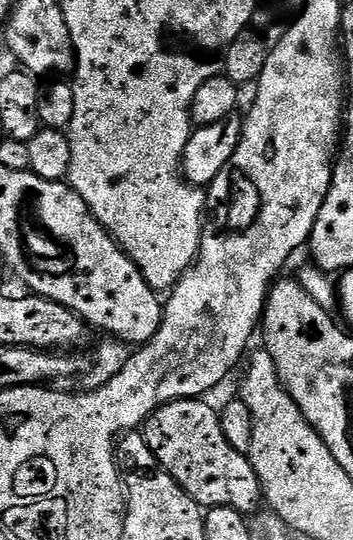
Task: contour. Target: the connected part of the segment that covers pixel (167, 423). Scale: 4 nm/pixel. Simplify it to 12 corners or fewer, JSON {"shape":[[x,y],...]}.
{"shape":[[206,400],[144,423],[159,464],[199,506],[263,505],[249,457]]}

